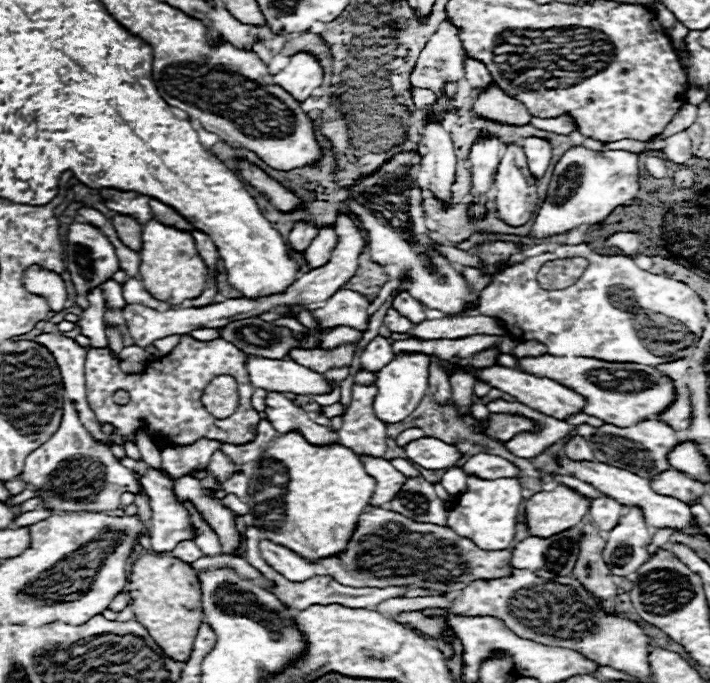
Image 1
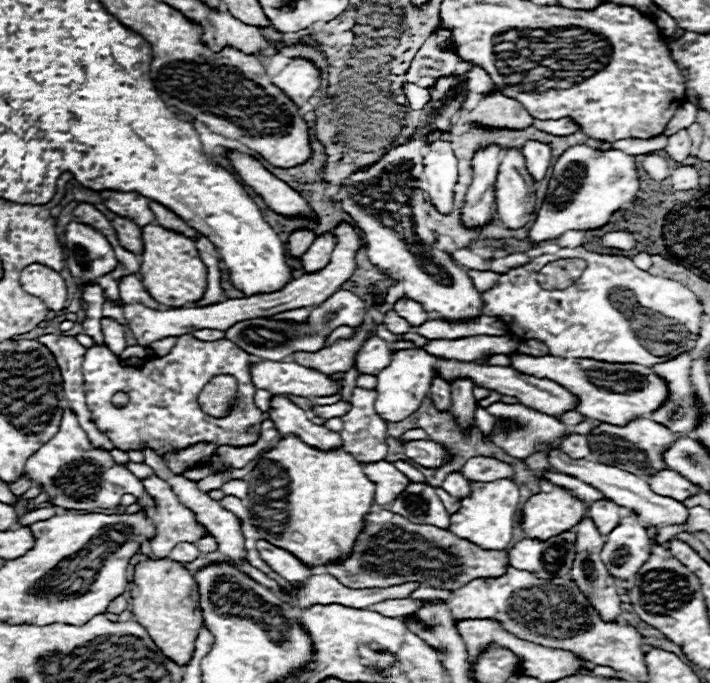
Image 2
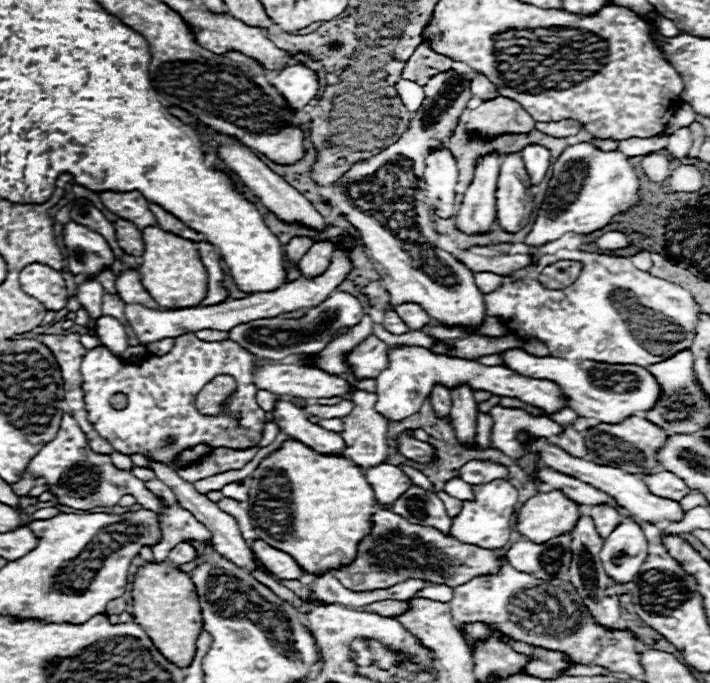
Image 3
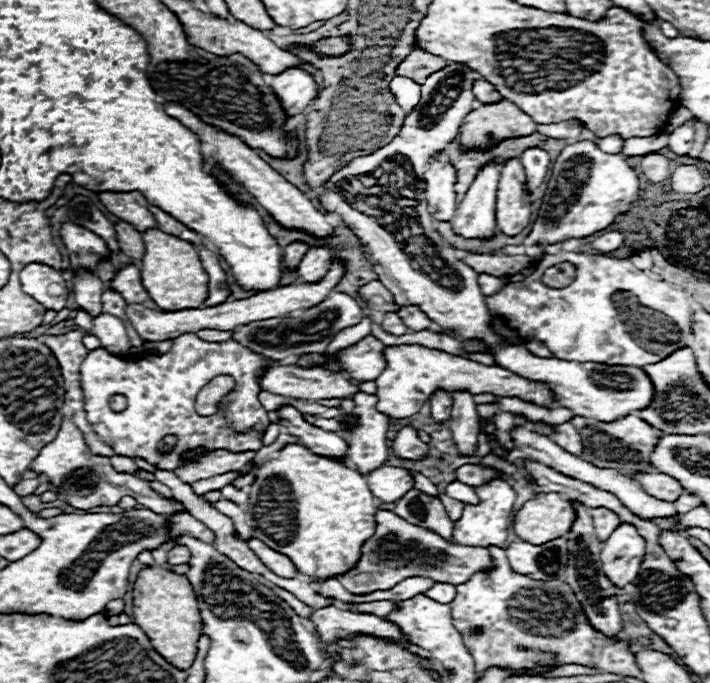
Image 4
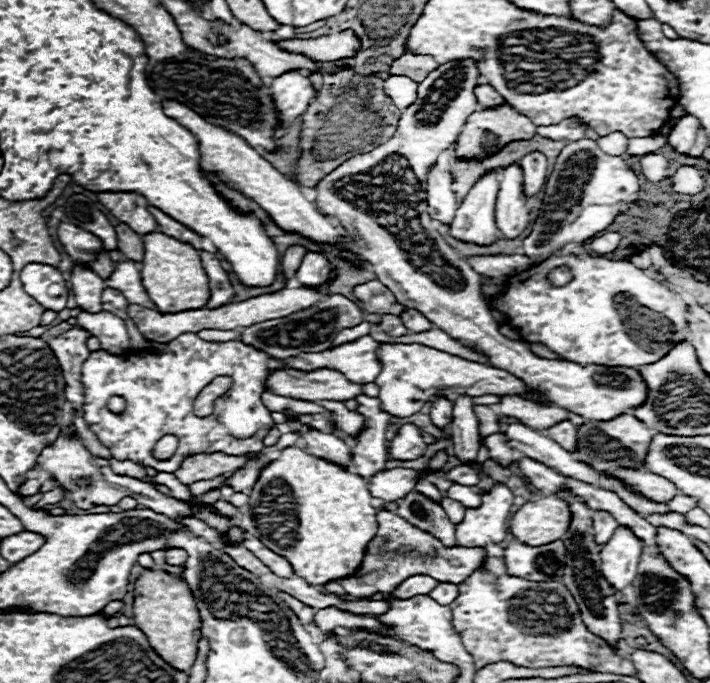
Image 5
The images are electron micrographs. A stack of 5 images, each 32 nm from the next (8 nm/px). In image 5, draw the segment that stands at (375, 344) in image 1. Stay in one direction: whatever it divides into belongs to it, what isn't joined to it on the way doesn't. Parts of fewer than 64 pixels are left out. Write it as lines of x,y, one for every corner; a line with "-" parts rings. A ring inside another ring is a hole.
182,334
172,340
162,354
150,354
144,350
124,354
108,354
106,350
90,352
88,360
82,364
84,422
98,440
110,448
112,458
132,460
150,466
156,472
176,472
182,460
194,454
224,452
228,456
244,456
246,452
254,452
252,448
264,448
262,440
272,428
272,412
262,404
266,380
272,370
296,368
312,372
318,368
332,368
342,372
348,380
354,380
354,384
368,384
374,382
382,370
376,360
378,346
380,342
374,338
362,336
332,350
302,352
288,360
274,360
266,356
266,352
258,352
240,340
206,342
198,338
198,334
-
216,376
230,376
232,388
214,402
212,418
198,418
192,414
192,402
-
112,396
122,396
126,400
126,408
120,414
106,408
106,400
-
166,434
178,438
178,450
170,460
158,462
152,458
152,450

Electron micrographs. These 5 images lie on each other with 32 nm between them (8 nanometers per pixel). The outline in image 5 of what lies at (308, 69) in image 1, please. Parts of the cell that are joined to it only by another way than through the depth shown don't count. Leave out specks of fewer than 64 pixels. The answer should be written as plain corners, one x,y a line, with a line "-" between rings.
284,72
282,76
274,78
268,88
270,96
274,96
274,104
280,114
278,128
286,128
290,122
302,116
306,112
306,106
316,96
308,76
300,72

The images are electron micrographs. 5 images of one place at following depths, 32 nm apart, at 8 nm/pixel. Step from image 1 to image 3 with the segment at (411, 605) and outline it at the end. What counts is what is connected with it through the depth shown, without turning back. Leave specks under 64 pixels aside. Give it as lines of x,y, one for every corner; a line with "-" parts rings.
382,600
382,602
376,602
376,604
364,606
364,610
368,610
368,612
378,612
380,616
390,616
390,614
400,614
402,610
406,610
406,602

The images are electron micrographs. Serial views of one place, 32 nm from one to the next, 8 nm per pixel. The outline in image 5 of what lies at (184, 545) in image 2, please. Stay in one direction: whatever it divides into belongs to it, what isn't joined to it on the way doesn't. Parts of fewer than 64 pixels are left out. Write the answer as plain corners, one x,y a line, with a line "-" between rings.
170,548
170,550
166,550
166,564
180,566
184,562
186,562
186,552
182,548

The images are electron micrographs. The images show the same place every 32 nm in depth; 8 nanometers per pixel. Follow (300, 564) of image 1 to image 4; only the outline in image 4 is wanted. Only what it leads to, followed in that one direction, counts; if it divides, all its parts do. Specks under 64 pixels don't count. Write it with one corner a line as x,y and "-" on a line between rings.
250,538
246,544
264,562
264,566
268,566
276,576
280,576
280,578
294,578
298,574
294,564
290,560
286,560
286,556
282,556
280,552
274,552
262,540

